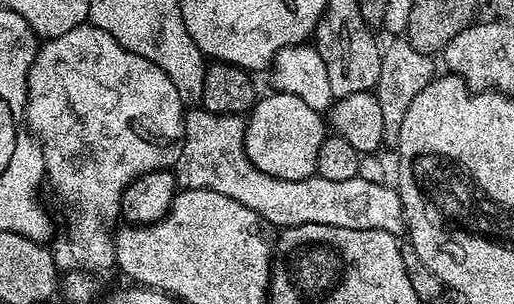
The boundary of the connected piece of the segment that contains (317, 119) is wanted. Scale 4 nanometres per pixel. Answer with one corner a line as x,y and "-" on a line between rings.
270,91
268,95
262,95
247,113
245,154
263,174
271,174
280,180
306,180
308,176
316,173
319,146
323,146
327,135
326,121
322,113
311,110
311,106
306,106
300,98
295,98
295,94

